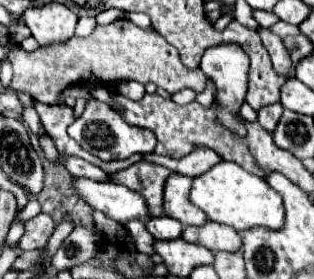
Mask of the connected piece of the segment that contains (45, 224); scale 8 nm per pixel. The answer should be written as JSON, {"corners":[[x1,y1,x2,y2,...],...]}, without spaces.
{"corners":[[39,214,31,220,25,222,25,234,21,238,21,250,37,250,45,248,47,240,51,238,55,230,55,222,51,220,49,214]]}

